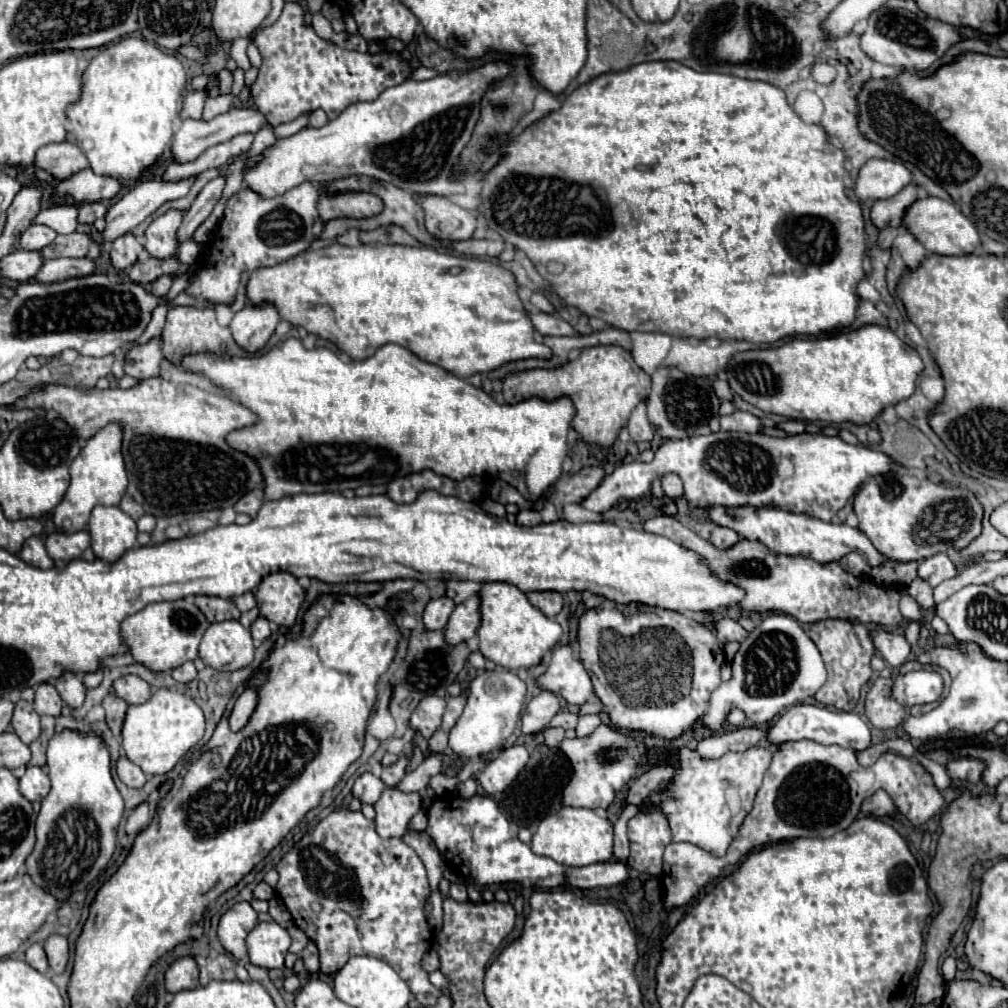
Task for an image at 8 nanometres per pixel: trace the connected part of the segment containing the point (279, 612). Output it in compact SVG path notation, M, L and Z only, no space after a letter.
M279 571L267 575L257 587L257 607L261 615L277 625L293 627L301 605L305 601L305 589L299 585L297 577Z

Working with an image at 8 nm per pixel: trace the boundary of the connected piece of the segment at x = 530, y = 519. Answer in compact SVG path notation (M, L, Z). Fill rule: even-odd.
M519 511L517 515L517 523L519 525L525 525L525 527L535 527L541 523L541 515L537 511Z

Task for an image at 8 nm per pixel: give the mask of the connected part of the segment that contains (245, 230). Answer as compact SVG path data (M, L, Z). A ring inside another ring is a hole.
M305 181L291 191L277 197L261 197L249 187L235 193L225 207L225 215L219 223L219 231L213 237L211 249L205 249L203 259L197 263L199 279L195 279L187 293L193 297L205 297L211 303L231 303L237 287L239 275L243 271L255 271L261 267L275 265L275 261L287 261L311 247L311 243L321 235L325 223L319 217L319 187Z

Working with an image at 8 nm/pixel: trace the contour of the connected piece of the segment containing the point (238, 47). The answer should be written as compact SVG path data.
M235 39L231 43L231 57L237 61L237 65L241 69L249 69L251 63L249 63L249 57L247 57L247 45L249 45L249 39Z

